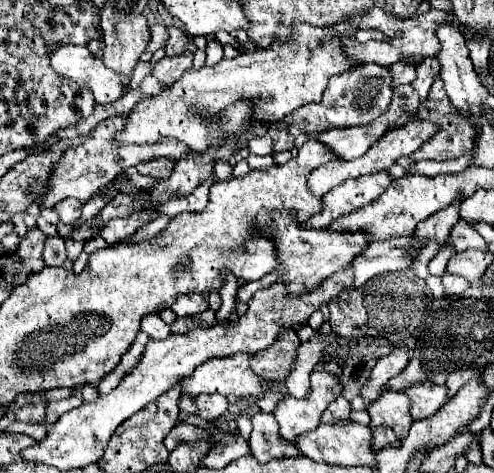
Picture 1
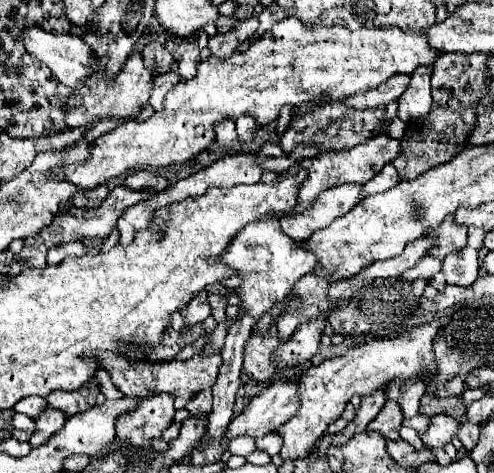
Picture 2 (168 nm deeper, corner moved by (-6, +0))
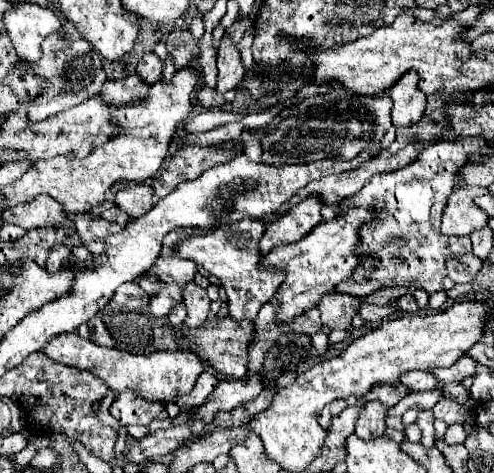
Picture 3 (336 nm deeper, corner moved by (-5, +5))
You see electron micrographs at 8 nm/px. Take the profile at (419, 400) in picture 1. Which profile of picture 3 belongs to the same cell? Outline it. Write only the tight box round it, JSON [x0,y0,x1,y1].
[360,383,408,407]

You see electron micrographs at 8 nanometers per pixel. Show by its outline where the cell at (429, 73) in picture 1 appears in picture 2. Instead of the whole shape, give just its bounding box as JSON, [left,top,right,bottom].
[397,66,431,122]

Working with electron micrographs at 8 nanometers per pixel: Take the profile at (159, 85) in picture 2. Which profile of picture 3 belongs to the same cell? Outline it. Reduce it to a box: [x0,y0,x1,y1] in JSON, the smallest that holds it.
[100,75,150,105]

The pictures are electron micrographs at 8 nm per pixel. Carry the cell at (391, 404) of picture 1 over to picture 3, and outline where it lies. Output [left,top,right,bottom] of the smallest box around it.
[356,401,386,441]

